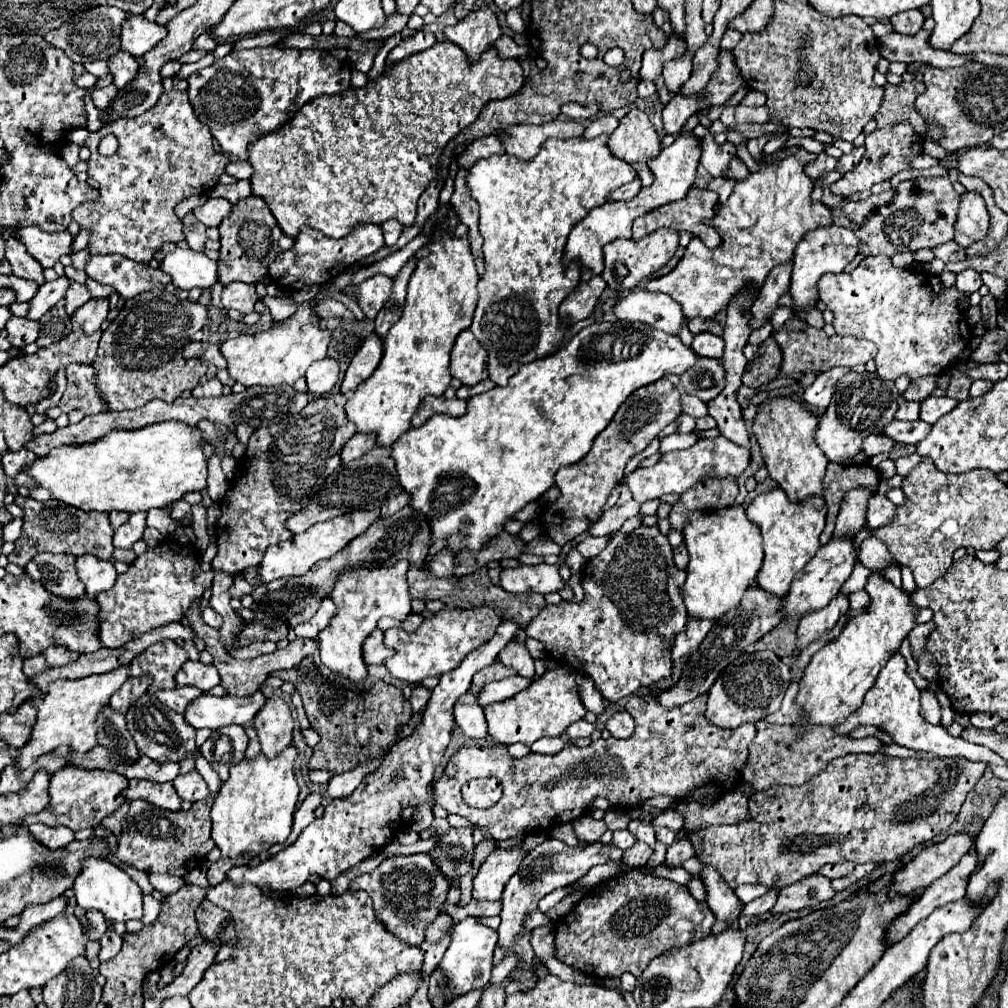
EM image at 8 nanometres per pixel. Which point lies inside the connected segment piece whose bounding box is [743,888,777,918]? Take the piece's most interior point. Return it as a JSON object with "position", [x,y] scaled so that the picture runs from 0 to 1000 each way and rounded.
{"position":[752,900]}

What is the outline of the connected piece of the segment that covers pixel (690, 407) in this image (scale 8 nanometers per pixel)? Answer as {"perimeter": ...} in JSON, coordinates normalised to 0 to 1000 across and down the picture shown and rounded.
{"perimeter":[[[678,391],[676,393],[676,401],[678,401],[678,409],[688,413],[688,415],[697,415],[701,413],[701,401],[697,397],[693,397],[691,393],[684,393],[684,391]]]}

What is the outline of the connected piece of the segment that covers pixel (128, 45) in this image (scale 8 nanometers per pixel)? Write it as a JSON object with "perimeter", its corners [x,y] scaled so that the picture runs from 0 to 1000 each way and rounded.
{"perimeter":[[[128,16],[124,20],[124,26],[120,26],[120,50],[134,58],[140,58],[144,52],[152,50],[164,36],[164,26],[146,22],[142,16]]]}

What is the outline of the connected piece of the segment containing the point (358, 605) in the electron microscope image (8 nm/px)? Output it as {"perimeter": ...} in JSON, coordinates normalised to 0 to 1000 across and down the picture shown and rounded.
{"perimeter":[[[396,558],[388,565],[342,565],[342,569],[338,569],[326,591],[334,601],[334,611],[316,629],[318,655],[328,667],[344,673],[354,681],[362,679],[364,659],[358,647],[362,633],[374,623],[374,617],[380,611],[400,617],[408,609],[408,593],[402,573],[404,563],[406,560]]]}

